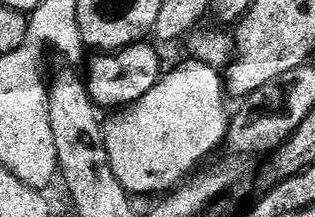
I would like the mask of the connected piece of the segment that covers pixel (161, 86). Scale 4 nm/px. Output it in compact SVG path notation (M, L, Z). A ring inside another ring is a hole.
M191 58L184 60L179 68L174 68L171 72L169 69L162 79L156 82L156 86L152 86L152 90L148 90L148 94L144 94L144 98L107 115L110 117L106 116L102 125L104 143L108 150L112 171L116 174L116 178L119 179L124 190L135 197L137 195L150 196L153 192L169 193L179 187L191 173L201 169L203 167L201 164L218 147L221 149L225 145L232 112L231 109L226 109L228 93L223 77L218 70L206 66L204 62Z

